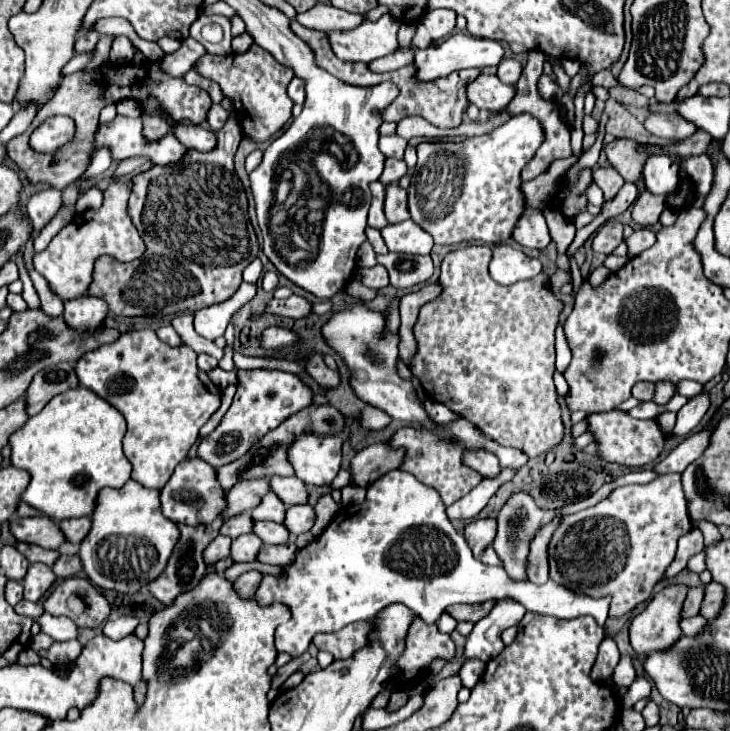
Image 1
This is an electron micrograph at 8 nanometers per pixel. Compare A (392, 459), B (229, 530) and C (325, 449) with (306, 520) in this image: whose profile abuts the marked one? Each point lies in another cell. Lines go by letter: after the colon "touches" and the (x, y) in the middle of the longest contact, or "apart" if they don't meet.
A: apart
B: apart
C: apart

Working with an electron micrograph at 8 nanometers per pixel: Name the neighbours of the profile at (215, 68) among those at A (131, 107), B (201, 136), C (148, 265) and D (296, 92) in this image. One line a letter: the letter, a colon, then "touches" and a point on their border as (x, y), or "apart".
A: apart
B: apart
C: touches (240, 129)
D: touches (287, 91)

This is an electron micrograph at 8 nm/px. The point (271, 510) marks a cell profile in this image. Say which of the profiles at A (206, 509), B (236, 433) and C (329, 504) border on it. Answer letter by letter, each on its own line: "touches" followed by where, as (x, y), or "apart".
A: apart
B: apart
C: apart

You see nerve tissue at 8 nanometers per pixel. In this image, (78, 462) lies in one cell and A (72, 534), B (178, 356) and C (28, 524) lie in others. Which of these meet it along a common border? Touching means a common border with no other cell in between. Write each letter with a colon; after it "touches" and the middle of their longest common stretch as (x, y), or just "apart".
A: touches (73, 517)
B: touches (124, 419)
C: touches (50, 518)

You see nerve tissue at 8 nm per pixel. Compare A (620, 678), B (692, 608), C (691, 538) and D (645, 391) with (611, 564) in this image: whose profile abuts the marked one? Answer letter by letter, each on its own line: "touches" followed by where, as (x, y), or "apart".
A: apart
B: apart
C: touches (675, 551)
D: apart

